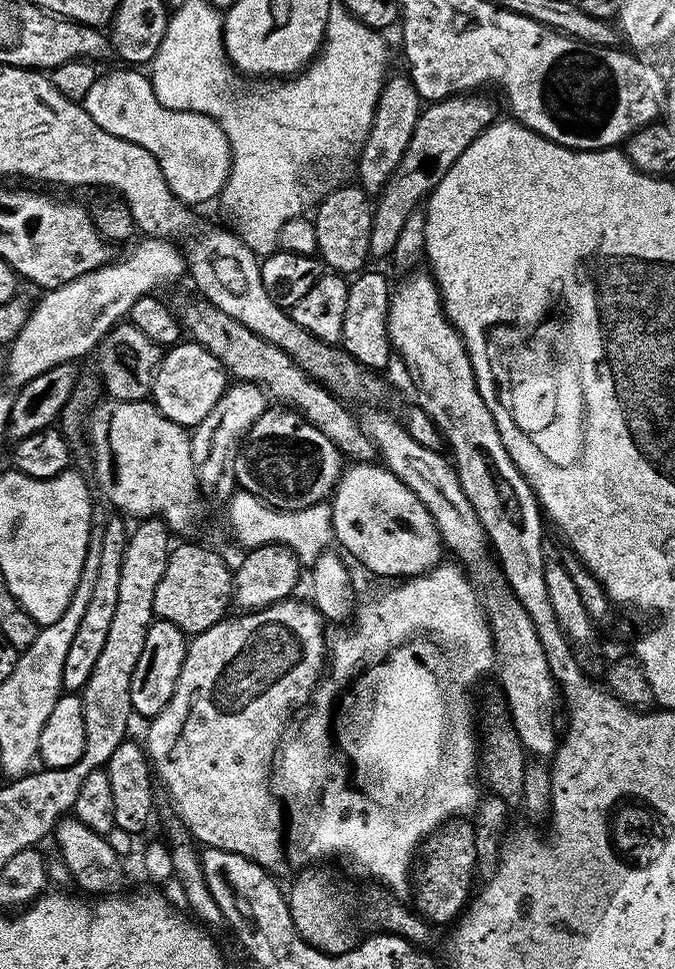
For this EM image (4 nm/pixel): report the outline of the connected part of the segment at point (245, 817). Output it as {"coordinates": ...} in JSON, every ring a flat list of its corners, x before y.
{"coordinates":[[280,600,277,604,267,604,254,612,241,611,236,614,240,616,229,615,214,626,210,626,210,630,197,632,189,639,186,662,182,662,182,674,178,674,178,686,170,702,166,702,164,709,157,716,151,717,149,724,152,725,148,728,146,753,154,767,155,779,159,783,160,780,164,783,164,788,172,799,172,808,176,811,177,818,185,824,181,825,187,829,197,845,233,851,234,854,244,855,267,870,275,870,274,868,280,868,284,864,284,820,280,817,281,801,277,799,270,787,270,773,277,759,278,745,285,735,284,727,288,724,288,715,291,714,292,708,298,707,299,704,307,705,311,701,312,693,325,675,330,644,329,641,324,641,326,620,311,603,299,604,296,600]]}

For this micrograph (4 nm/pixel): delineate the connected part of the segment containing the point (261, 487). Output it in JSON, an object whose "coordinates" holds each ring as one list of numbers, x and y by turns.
{"coordinates":[[272,406,262,414,254,426,250,426,240,451,236,453,235,460,230,465,231,475,236,475,236,480,243,491,254,494,264,504,272,508,281,508,283,512,302,510,306,506,325,503,336,490,342,469,345,467,345,457,340,450,322,434,314,425,307,423,301,413,287,406]]}

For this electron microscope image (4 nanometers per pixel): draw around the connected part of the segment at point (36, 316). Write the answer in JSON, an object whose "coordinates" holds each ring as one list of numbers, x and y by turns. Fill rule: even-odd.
{"coordinates":[[168,238,137,239,124,260,113,259,90,274,47,289,41,295,44,297,29,311,22,330,18,330,12,343,7,345,9,382,13,386,25,384,54,366,79,361,79,356,88,351,89,355,104,335,127,317,130,306,134,306,138,298,155,293,163,280,183,277,186,260,181,249,179,252,172,244,175,243]]}

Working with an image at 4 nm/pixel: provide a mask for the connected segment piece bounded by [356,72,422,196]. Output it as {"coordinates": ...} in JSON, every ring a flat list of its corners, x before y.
{"coordinates":[[402,72,389,75,385,79,384,88,379,94,371,129,359,149,361,152,356,168,358,172,356,178,360,187,369,196,376,196,380,193,392,172,400,164,421,111,420,95,418,95,416,87,413,86,409,77]]}

